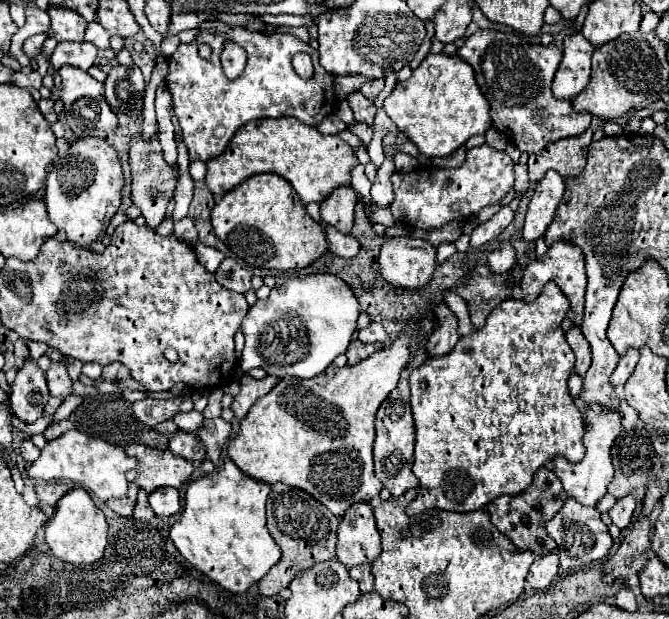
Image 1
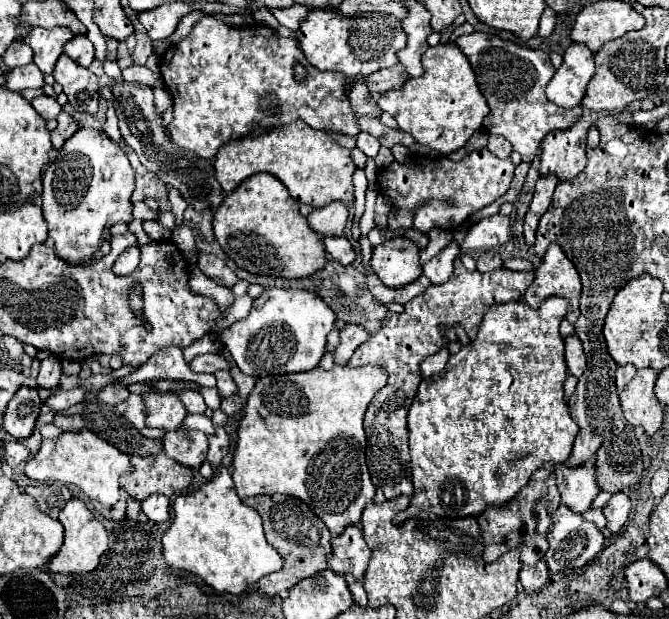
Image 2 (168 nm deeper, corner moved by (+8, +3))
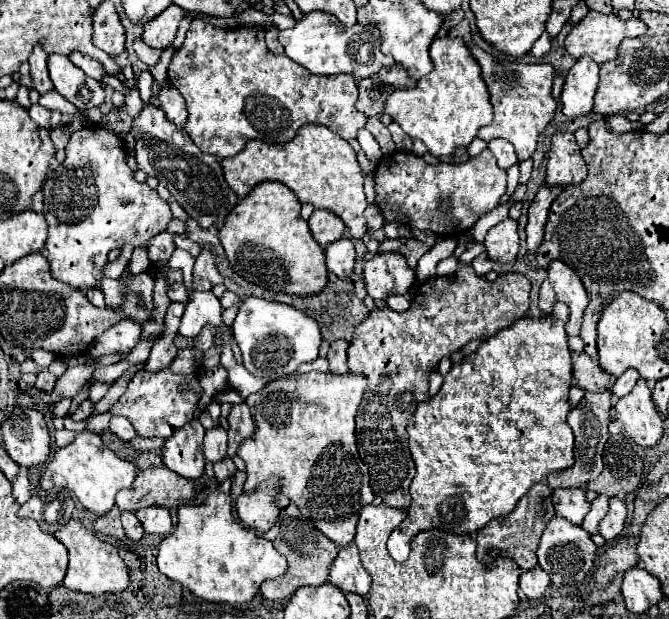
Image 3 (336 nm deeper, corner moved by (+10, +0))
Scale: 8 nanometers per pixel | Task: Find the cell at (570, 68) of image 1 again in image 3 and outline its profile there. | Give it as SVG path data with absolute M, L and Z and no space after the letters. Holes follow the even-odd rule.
M590 56L580 58L570 68L560 96L564 116L576 118L592 112L594 94L598 88L598 70L598 64Z

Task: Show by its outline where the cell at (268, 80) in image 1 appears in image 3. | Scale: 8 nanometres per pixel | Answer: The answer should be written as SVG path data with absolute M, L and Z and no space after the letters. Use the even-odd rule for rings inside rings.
M192 20L186 32L182 48L174 54L168 68L170 84L182 94L188 106L186 132L202 152L228 158L238 154L248 140L264 140L270 144L290 142L304 124L322 124L344 140L356 138L358 130L366 126L366 116L356 110L356 78L350 74L336 76L312 76L296 62L288 60L286 54L272 54L264 42L262 26L240 26L240 28L218 28L204 20Z

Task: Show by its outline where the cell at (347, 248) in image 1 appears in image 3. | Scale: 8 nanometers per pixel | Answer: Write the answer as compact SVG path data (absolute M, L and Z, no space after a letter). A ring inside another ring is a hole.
M340 238L326 246L328 270L342 280L350 278L350 274L354 272L354 258L356 258L356 250L350 238Z

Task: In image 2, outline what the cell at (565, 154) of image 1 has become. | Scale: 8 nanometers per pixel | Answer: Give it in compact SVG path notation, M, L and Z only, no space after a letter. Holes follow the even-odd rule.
M576 121L570 129L548 133L540 149L540 173L554 173L562 181L574 179L586 165L586 133L590 121Z

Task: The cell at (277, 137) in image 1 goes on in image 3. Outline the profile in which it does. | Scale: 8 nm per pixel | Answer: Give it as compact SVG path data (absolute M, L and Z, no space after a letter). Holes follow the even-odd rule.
M306 124L298 134L296 140L288 144L264 144L262 140L250 140L242 152L232 158L224 158L222 162L226 182L232 190L244 198L250 194L254 186L266 180L286 184L302 204L312 204L314 208L330 210L346 224L352 238L366 238L366 218L364 210L368 206L364 196L364 176L362 168L356 160L356 152L350 148L346 140L332 134L324 126Z

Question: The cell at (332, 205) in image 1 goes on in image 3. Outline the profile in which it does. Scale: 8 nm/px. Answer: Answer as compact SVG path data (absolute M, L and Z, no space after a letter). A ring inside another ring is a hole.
M314 210L308 224L310 224L312 236L316 238L316 242L320 246L328 246L334 240L340 240L344 236L344 232L346 232L344 222L336 214L332 214L328 210Z

